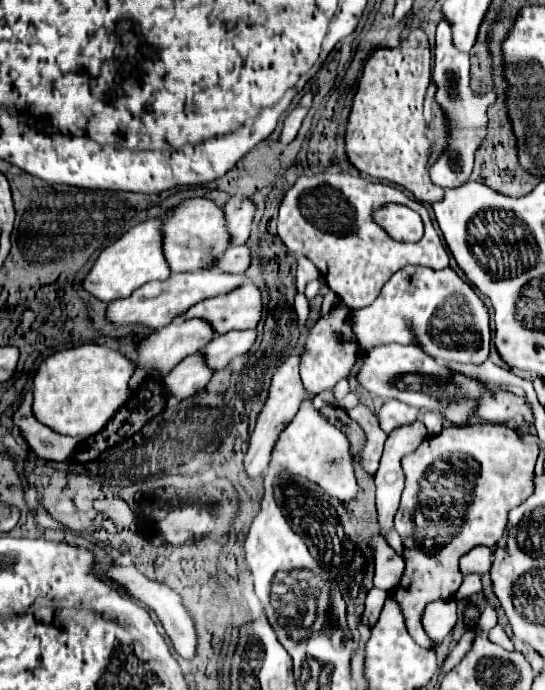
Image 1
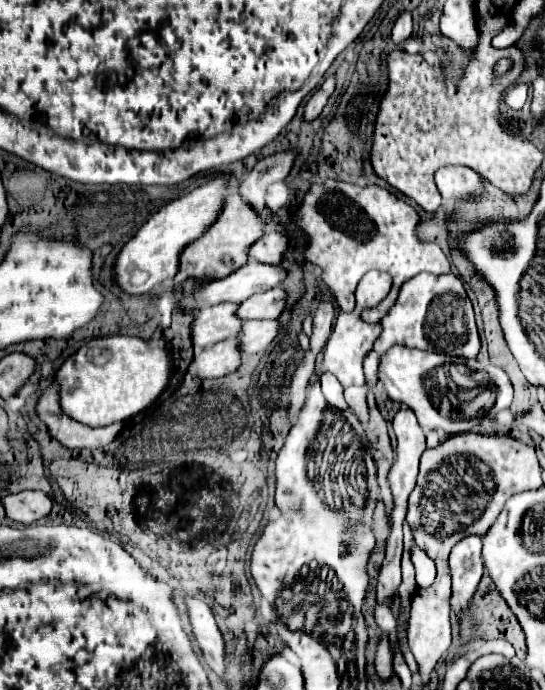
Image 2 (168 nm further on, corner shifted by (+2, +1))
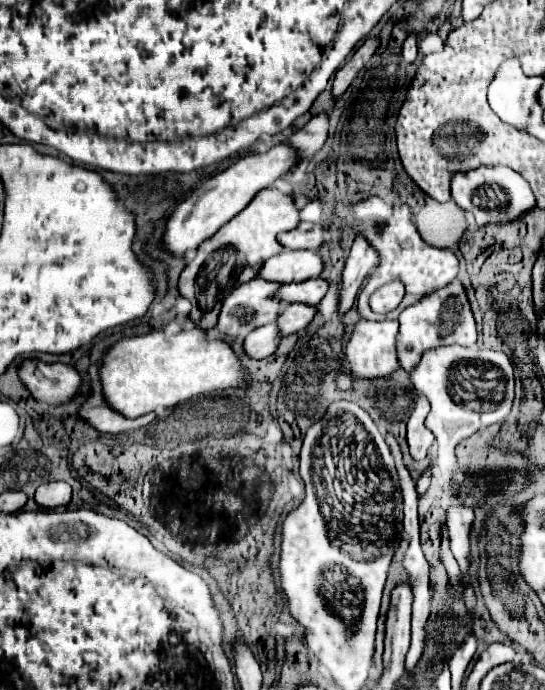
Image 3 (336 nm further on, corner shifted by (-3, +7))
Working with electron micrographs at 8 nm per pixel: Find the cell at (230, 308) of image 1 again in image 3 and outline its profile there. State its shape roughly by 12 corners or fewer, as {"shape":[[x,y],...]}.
{"shape":[[311,278],[281,286],[281,300],[319,304],[329,284]]}

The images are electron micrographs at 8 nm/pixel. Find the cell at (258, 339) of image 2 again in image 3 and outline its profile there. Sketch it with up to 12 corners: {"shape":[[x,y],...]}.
{"shape":[[289,304],[277,324],[281,334],[305,330],[317,306]]}

